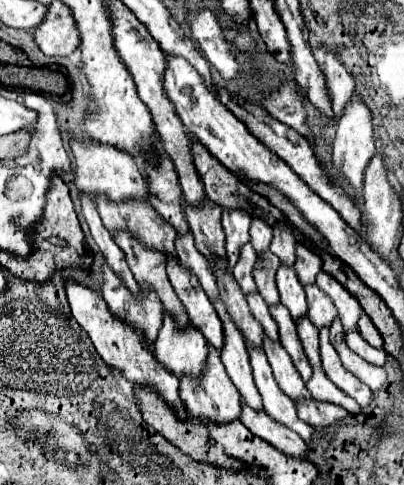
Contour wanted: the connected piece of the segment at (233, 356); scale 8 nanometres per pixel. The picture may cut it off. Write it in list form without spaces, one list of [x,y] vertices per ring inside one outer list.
[[[216,301],[214,307],[224,325],[224,347],[222,347],[220,355],[222,355],[222,363],[224,363],[226,371],[228,371],[228,377],[240,391],[244,403],[248,403],[254,411],[264,411],[260,393],[258,393],[256,385],[252,383],[252,367],[250,367],[246,343],[244,343],[240,331],[234,327],[234,323],[228,319],[230,315],[226,313],[224,303]]]

